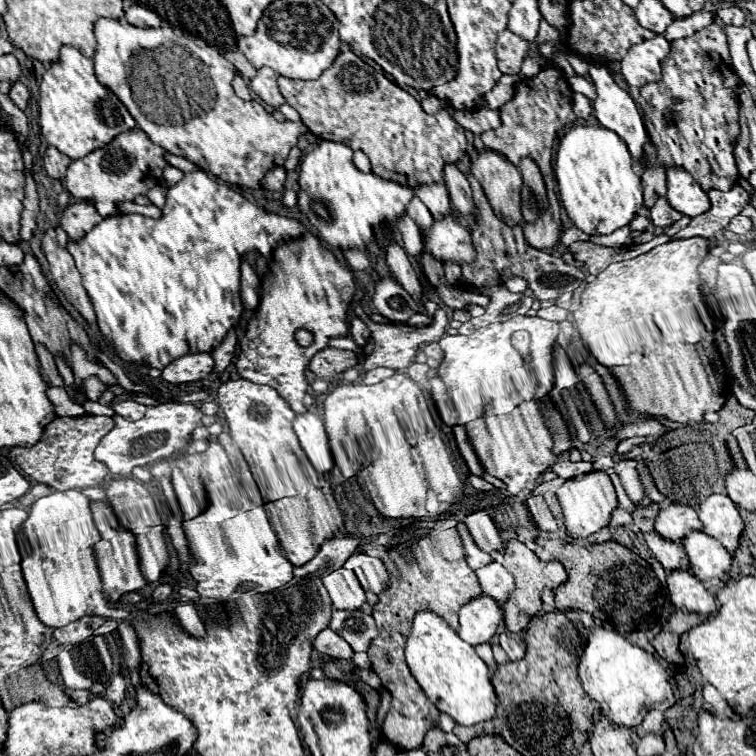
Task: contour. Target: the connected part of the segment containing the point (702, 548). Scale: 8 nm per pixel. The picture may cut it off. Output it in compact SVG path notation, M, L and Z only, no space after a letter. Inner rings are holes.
M691 531L683 539L685 551L689 555L691 571L697 579L723 579L731 567L731 553L711 535L703 531Z

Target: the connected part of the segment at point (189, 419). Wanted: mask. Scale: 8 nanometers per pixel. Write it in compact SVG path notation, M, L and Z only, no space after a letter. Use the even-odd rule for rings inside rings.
M165 403L147 407L145 417L139 421L127 421L119 415L113 415L115 427L97 445L95 459L105 463L113 475L127 477L131 469L137 465L151 465L155 461L167 459L183 451L183 447L187 447L191 439L193 429L203 425L201 417L203 417L201 409L197 409L191 403Z

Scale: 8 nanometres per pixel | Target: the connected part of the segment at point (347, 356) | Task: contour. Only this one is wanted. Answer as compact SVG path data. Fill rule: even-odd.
M325 347L323 351L319 351L309 363L309 369L321 379L339 375L349 367L357 367L357 355L353 351L343 351L333 347Z

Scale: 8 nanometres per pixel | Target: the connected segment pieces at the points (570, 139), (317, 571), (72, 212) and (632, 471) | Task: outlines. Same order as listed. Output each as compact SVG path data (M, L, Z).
M577 125L569 129L559 143L553 169L569 219L587 235L609 235L625 227L643 205L641 179L631 169L629 149L617 133L605 127Z
M343 535L343 537L331 537L327 539L319 553L305 565L297 567L293 571L295 577L305 577L305 575L315 575L315 577L323 577L335 569L341 569L343 563L355 553L355 549L359 547L361 539L355 535Z
M85 201L73 203L63 211L61 227L67 231L71 241L79 241L87 231L91 231L97 223L101 223L103 217L97 213L97 209Z
M621 459L615 463L615 473L619 475L629 499L637 505L643 501L645 493L643 493L643 485L639 481L639 475L637 475L637 461L635 459Z

